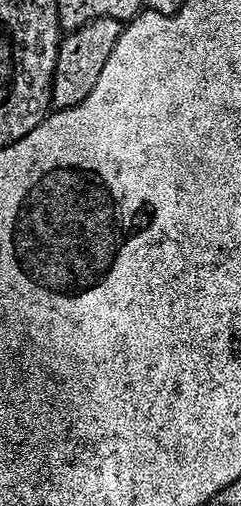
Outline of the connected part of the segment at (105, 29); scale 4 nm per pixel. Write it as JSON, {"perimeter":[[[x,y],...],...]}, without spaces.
{"perimeter":[[[105,16],[99,20],[89,20],[83,28],[73,29],[63,39],[58,45],[58,61],[54,75],[55,109],[75,108],[90,97],[92,90],[96,90],[96,82],[100,82],[100,74],[104,74],[104,66],[108,66],[108,58],[112,58],[112,50],[116,50],[123,31],[123,21]]]}

